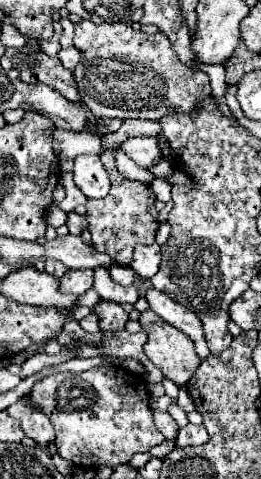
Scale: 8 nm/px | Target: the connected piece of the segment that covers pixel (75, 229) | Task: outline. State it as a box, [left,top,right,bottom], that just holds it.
[67,213,87,235]

